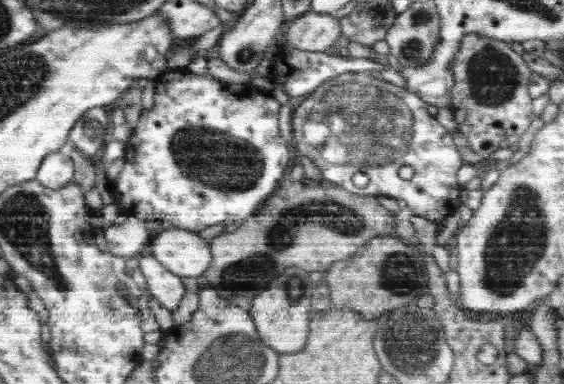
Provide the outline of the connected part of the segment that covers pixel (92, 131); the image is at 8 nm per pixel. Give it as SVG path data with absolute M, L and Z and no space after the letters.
M96 107L87 110L70 131L68 144L90 159L105 144L105 135L110 133L112 127L108 109Z

